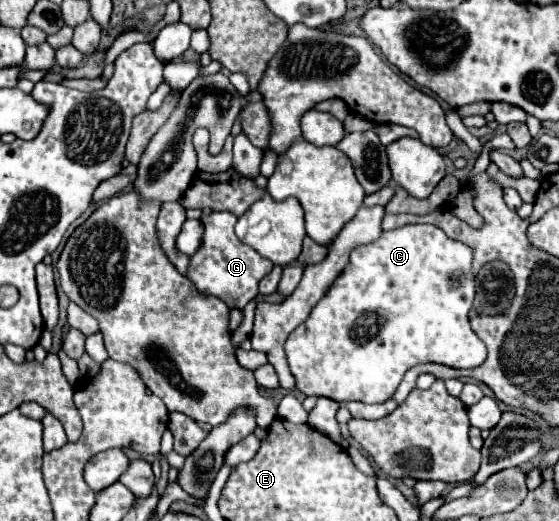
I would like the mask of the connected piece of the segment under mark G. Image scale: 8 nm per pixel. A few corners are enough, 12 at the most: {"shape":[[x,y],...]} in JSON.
{"shape":[[204,215],[188,279],[242,309],[274,267],[234,235],[238,217]]}

